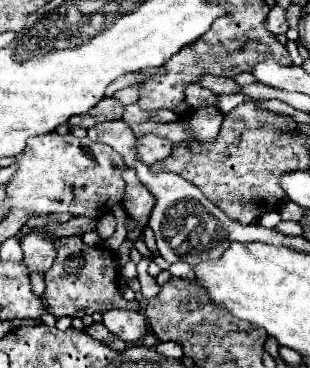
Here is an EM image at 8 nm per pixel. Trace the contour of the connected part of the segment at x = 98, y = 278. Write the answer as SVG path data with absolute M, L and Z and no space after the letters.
M68 236L56 240L56 262L44 276L46 292L42 296L44 308L52 316L84 316L94 312L106 312L114 308L140 310L136 300L128 302L120 294L120 268L114 252L104 246L86 246L80 236Z

